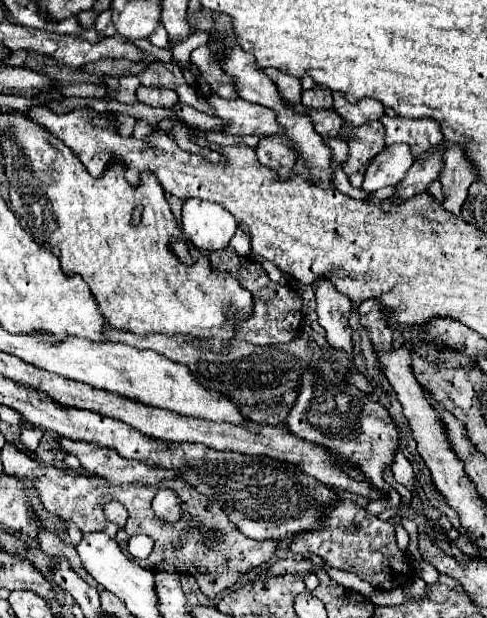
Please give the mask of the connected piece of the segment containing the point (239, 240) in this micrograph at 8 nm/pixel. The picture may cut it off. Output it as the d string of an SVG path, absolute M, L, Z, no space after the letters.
M237 231L229 243L239 255L249 255L251 253L251 247L249 247L249 237L243 233L243 231Z

